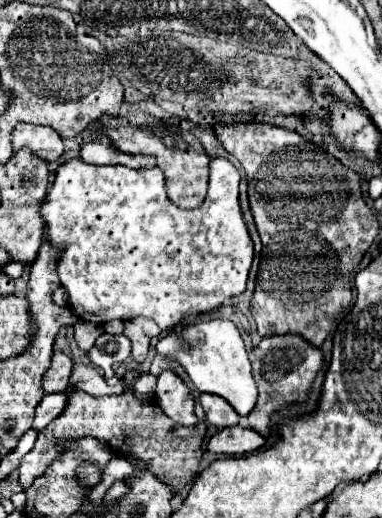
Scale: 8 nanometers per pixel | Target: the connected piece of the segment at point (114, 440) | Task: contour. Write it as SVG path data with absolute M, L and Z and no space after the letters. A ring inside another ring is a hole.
M129 371L123 381L125 381L125 393L123 395L113 395L113 397L91 397L79 389L69 389L69 403L65 411L49 423L41 433L39 439L29 453L23 457L21 467L19 467L19 485L27 489L35 477L39 477L49 463L53 463L59 455L59 445L57 441L61 439L75 439L75 437L87 437L93 435L101 441L107 441L115 451L119 449L121 455L133 455L139 457L141 461L149 463L149 471L163 483L171 485L173 491L185 489L199 471L201 455L203 455L203 439L205 439L205 425L193 425L193 427L183 427L169 419L157 403L147 403L141 401L133 395L133 381L139 373Z

